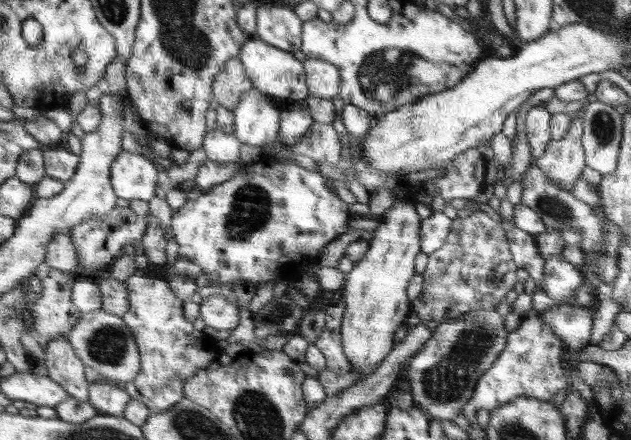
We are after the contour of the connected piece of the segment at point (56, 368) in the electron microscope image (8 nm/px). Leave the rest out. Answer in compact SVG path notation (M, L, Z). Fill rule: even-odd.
M62 334L44 346L47 375L57 382L71 397L85 401L88 398L89 383L83 374L84 365L75 354L74 348Z

